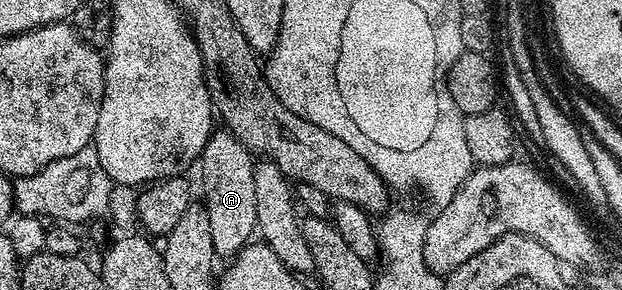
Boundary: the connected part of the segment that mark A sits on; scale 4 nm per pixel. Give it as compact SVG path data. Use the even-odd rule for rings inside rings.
M228 129L212 131L203 147L203 188L207 191L205 207L209 218L209 230L213 234L213 246L220 257L236 255L244 245L250 243L258 224L256 222L256 187L253 174L255 160L250 151L239 150ZM227 152L239 152L239 166L223 166L223 156Z

